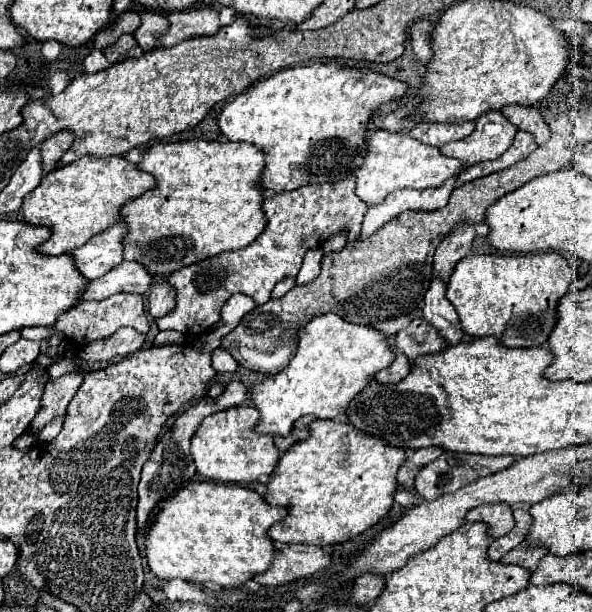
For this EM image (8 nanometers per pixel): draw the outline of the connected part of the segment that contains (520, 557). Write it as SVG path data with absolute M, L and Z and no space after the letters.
M522 542L520 546L516 546L508 554L504 554L504 558L500 558L500 562L502 564L516 564L516 566L522 566L532 572L546 554L548 554L546 548L530 548L528 542Z

